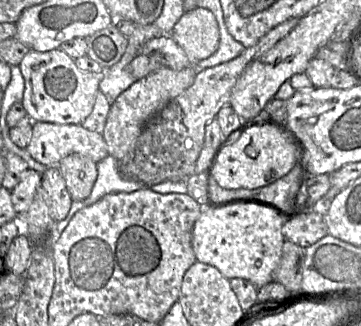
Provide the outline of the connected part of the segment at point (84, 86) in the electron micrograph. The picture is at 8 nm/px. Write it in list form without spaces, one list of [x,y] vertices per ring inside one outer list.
[[[59,48],[47,52],[30,50],[19,68],[25,81],[21,104],[32,122],[82,124],[92,112],[101,76],[81,71]]]

